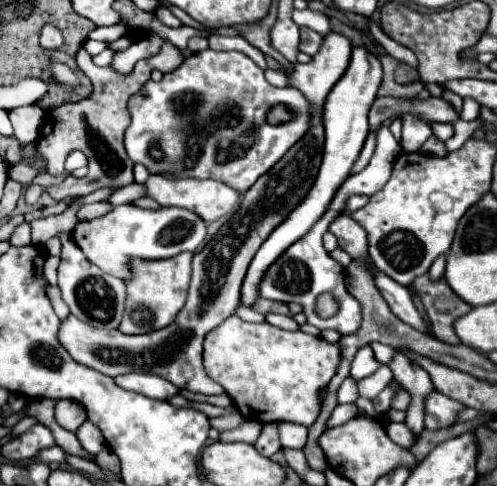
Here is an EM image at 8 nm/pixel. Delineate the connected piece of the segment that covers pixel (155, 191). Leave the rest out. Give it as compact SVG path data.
M149 175L149 179L143 183L145 195L155 199L161 207L181 207L189 209L195 215L199 215L205 223L217 221L221 217L229 217L237 207L241 195L233 189L227 189L227 185L219 181L195 181L195 179L171 179L167 175Z

